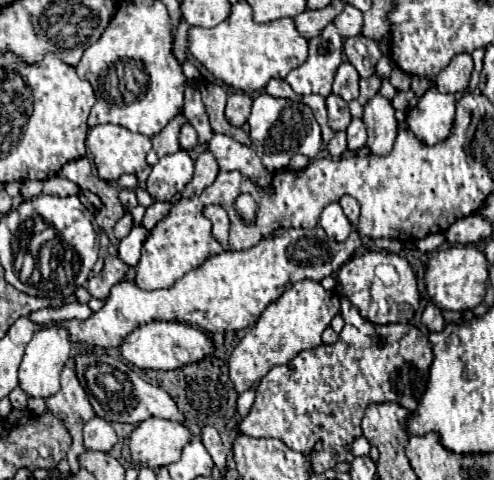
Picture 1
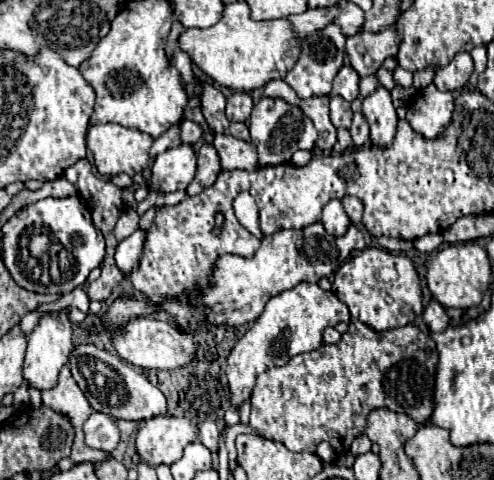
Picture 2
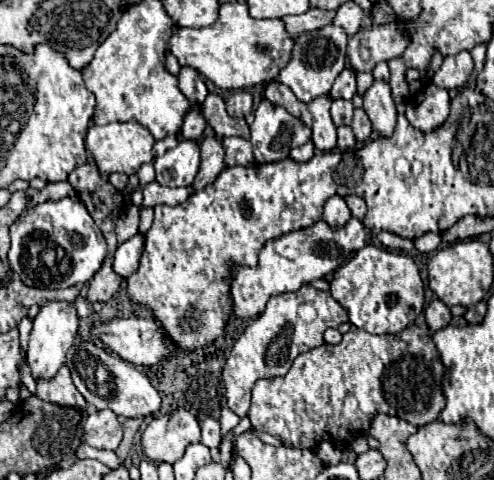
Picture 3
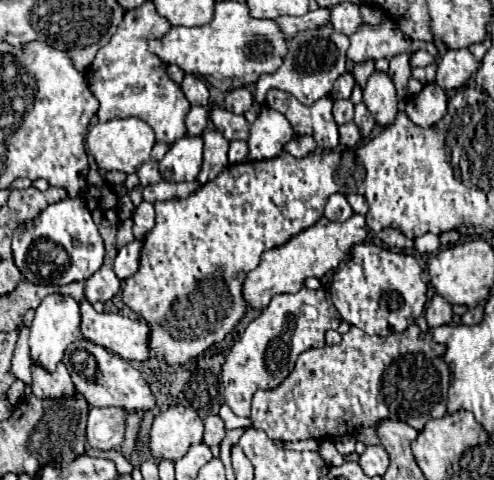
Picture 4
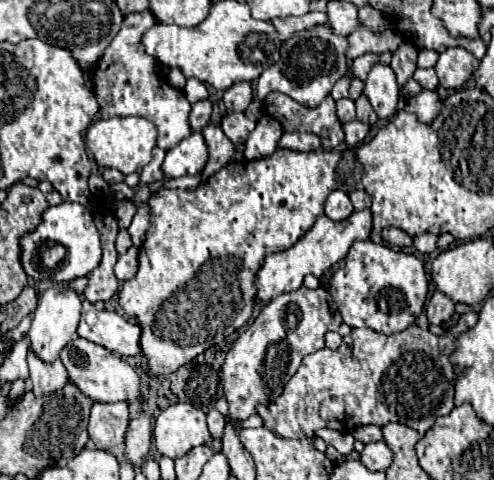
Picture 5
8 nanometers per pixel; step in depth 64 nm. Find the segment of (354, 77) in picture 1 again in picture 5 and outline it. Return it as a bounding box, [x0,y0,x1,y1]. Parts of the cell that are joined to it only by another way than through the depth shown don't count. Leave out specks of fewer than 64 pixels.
[332,76,350,100]

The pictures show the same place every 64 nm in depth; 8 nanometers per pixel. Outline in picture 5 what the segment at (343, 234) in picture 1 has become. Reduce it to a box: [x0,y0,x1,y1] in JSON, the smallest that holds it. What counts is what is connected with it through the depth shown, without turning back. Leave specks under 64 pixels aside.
[326,190,354,222]

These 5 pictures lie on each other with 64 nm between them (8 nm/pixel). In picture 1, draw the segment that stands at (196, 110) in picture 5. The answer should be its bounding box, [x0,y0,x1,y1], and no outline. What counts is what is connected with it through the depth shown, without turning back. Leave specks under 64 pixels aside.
[180,126,198,150]

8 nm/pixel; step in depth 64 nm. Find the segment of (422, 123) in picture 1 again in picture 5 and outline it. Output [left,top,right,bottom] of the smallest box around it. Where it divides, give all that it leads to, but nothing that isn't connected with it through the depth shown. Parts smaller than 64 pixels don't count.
[406,90,442,124]

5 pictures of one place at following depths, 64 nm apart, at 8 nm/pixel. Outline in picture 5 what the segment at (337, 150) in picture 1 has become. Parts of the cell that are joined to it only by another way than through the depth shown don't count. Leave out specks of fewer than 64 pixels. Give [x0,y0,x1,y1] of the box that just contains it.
[342,120,370,148]

